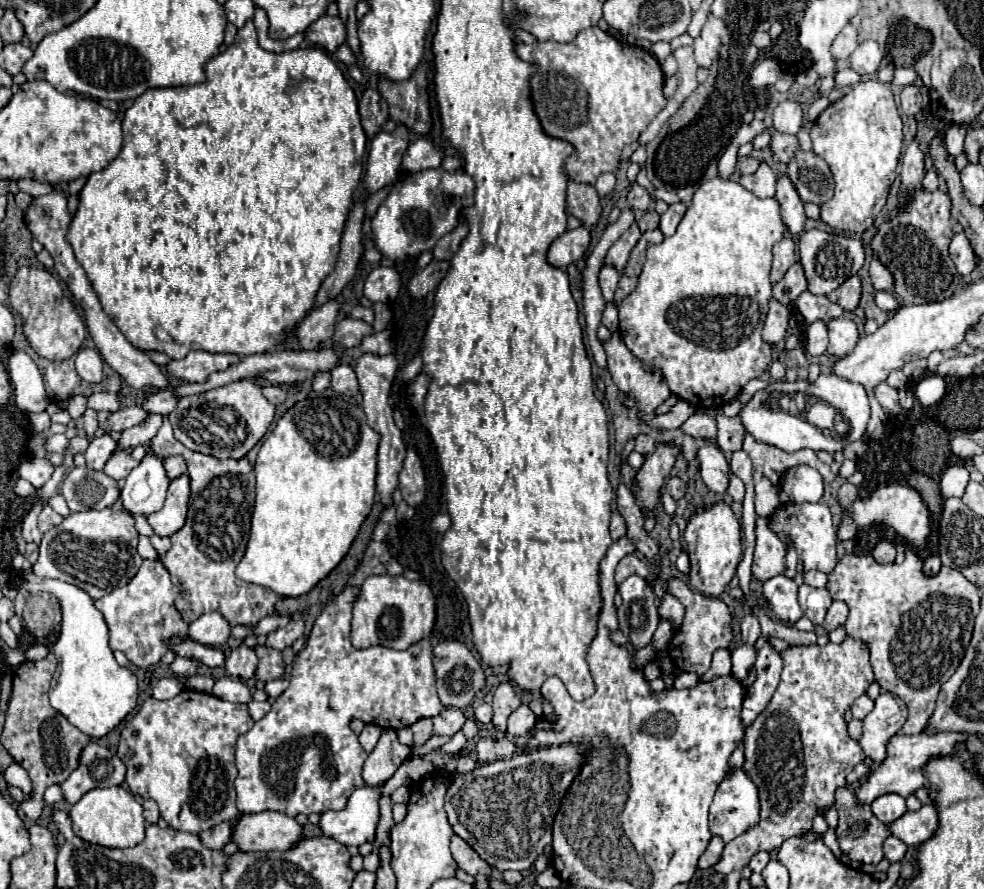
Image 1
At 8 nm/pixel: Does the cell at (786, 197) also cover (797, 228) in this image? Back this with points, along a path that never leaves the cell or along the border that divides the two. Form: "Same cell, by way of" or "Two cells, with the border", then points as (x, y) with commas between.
Same cell, by way of (791, 213)

